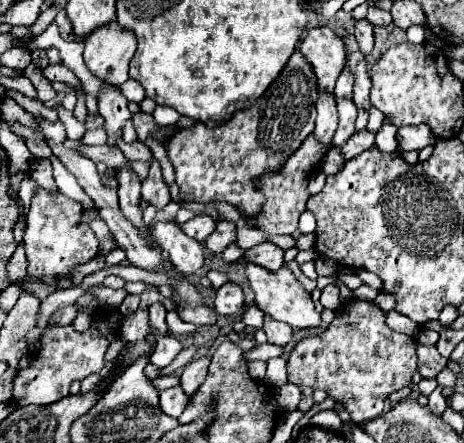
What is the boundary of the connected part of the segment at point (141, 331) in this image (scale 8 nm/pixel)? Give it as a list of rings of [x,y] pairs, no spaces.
[[[148,308],[143,310],[138,309],[134,314],[126,317],[121,326],[121,336],[127,342],[137,342],[137,338],[145,338],[147,332],[149,332]]]

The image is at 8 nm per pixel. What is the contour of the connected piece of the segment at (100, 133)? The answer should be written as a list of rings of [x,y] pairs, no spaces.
[[[103,127],[89,130],[82,138],[83,144],[86,145],[103,145],[106,143],[107,134]]]

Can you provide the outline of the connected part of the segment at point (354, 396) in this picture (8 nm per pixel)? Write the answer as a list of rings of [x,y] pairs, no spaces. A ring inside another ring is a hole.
[[[355,296],[341,306],[341,312],[335,312],[335,318],[325,332],[299,340],[287,356],[287,374],[291,384],[299,388],[325,390],[335,402],[343,404],[351,420],[359,426],[365,426],[365,422],[377,418],[383,412],[385,404],[383,400],[391,392],[407,388],[415,372],[417,372],[417,340],[413,336],[393,332],[385,324],[385,312],[375,302],[359,300]]]

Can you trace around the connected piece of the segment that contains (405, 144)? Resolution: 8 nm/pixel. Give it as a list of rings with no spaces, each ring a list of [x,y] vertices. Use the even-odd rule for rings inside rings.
[[[425,124],[399,128],[397,140],[399,140],[401,152],[407,152],[407,150],[421,150],[421,148],[425,148],[427,144],[435,144],[435,142],[437,142],[437,138],[433,138],[433,132],[431,132],[429,126],[425,126]]]

